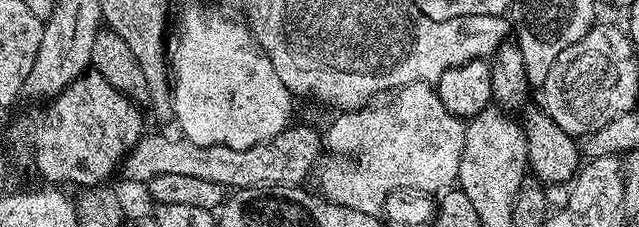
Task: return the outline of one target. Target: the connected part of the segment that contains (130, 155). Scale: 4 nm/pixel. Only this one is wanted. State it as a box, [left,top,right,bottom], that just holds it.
[122,126,322,191]

